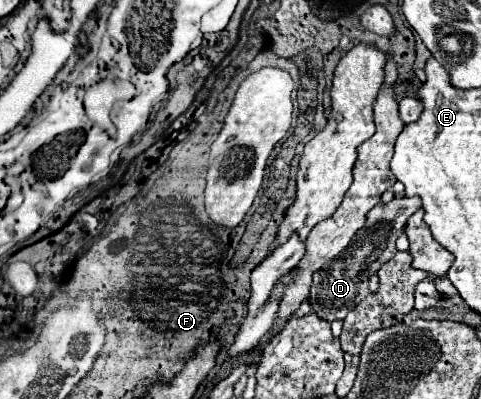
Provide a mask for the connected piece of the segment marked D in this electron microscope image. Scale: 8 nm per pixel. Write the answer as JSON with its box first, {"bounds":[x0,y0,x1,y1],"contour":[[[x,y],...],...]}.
{"bounds":[309,196,421,320],"contour":[[[395,196],[391,202],[379,202],[375,208],[369,210],[365,226],[353,236],[351,244],[331,262],[323,272],[315,272],[315,280],[311,284],[309,304],[315,310],[315,314],[325,320],[343,320],[347,312],[357,306],[365,296],[369,296],[367,280],[371,274],[375,274],[395,252],[395,240],[399,232],[403,230],[405,222],[421,208],[419,198],[407,198],[407,196]]]}

